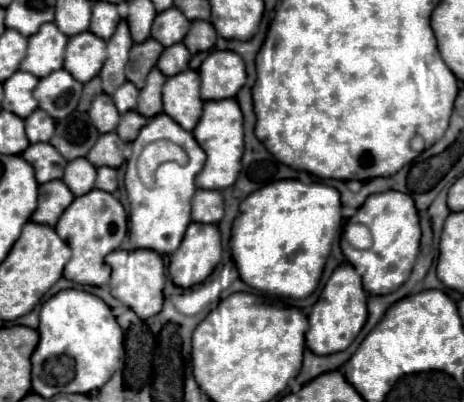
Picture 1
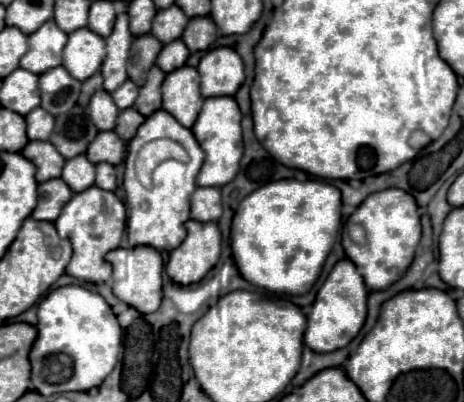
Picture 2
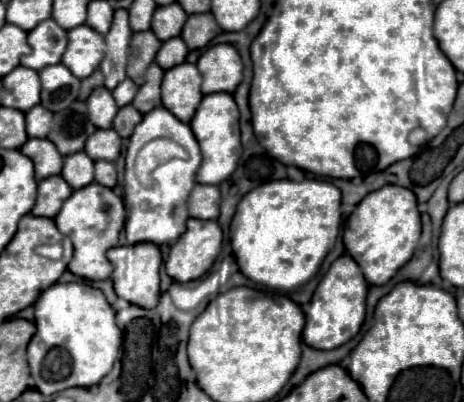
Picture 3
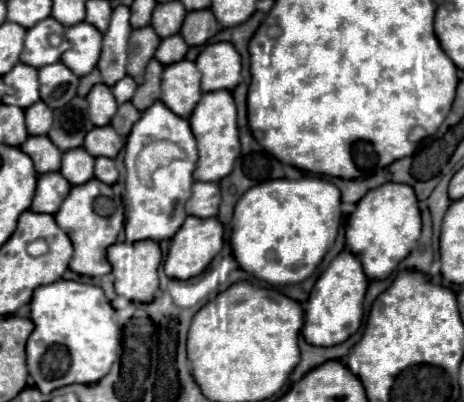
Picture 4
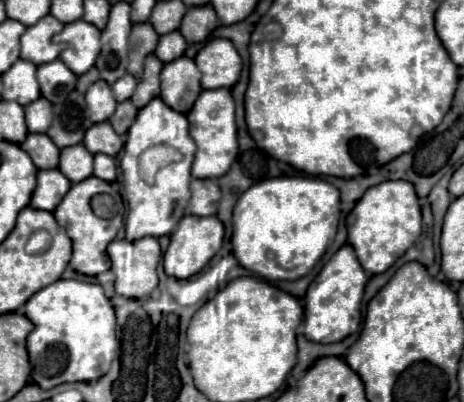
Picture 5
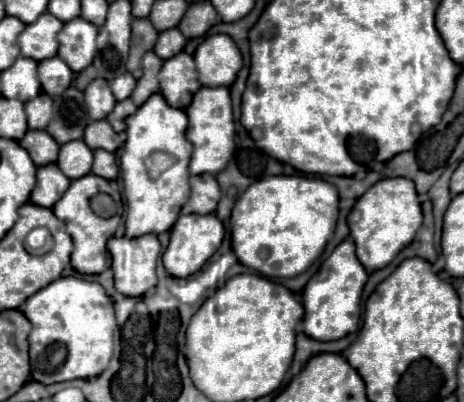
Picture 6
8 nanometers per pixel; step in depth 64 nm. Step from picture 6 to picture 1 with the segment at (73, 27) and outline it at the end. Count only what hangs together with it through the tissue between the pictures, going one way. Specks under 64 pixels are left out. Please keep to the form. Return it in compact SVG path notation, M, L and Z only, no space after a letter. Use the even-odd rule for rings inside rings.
M82 32L80 36L72 36L66 48L64 68L76 76L82 84L98 76L102 64L106 60L106 42L100 40L92 32Z

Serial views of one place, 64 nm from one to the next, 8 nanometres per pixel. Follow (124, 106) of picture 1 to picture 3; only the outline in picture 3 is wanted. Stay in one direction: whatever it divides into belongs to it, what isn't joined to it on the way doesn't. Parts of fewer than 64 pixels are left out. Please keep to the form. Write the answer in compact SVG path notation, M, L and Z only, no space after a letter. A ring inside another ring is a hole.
M126 78L124 82L120 82L116 86L116 90L112 90L112 96L114 96L116 104L122 108L122 106L126 106L126 104L130 104L134 100L136 92L138 92L138 86L130 78Z

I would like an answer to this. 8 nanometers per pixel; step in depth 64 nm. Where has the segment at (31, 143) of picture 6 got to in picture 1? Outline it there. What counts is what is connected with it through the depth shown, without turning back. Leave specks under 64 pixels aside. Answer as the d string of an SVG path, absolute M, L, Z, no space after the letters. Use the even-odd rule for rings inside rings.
M30 144L24 152L22 158L34 166L36 170L36 180L38 184L44 184L48 180L56 180L62 178L64 168L66 168L66 160L56 152L56 148L52 148L52 144Z

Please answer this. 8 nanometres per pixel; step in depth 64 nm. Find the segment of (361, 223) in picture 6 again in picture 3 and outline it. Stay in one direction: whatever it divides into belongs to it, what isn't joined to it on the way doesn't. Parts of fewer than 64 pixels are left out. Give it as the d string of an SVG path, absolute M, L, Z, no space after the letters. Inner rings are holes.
M384 186L376 192L370 192L350 214L348 218L348 228L344 230L344 246L348 254L356 260L360 270L364 272L364 278L368 280L370 286L382 286L386 284L414 254L414 248L418 244L421 236L421 214L418 212L418 202L412 190L402 188L402 186Z

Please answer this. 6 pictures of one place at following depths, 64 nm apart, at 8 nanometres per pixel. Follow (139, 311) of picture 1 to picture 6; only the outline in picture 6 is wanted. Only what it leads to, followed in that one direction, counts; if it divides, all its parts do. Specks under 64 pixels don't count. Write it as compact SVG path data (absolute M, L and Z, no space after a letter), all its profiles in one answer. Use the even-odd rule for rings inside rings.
M154 234L138 236L136 240L112 238L108 252L116 290L124 296L144 296L156 286L156 262L160 258L160 242Z

